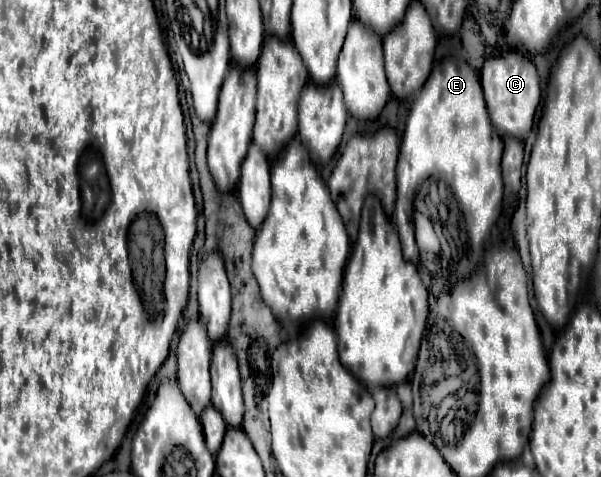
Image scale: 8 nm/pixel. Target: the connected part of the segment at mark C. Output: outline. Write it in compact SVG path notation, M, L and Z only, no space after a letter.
M507 52L501 56L489 58L481 68L481 86L485 92L487 110L495 130L503 136L513 136L521 140L531 130L533 116L541 98L539 76L533 62L525 58L521 52Z

